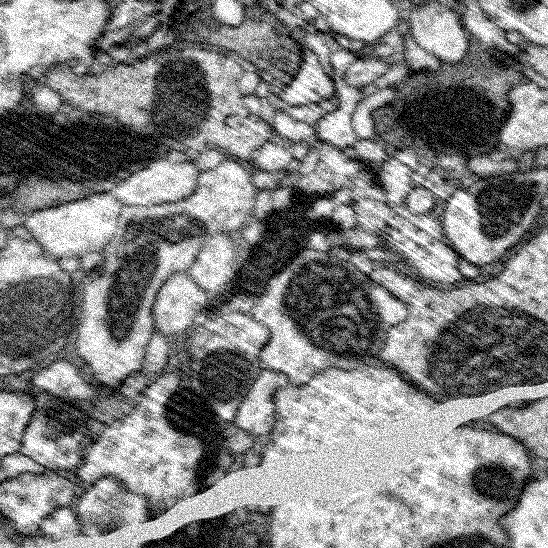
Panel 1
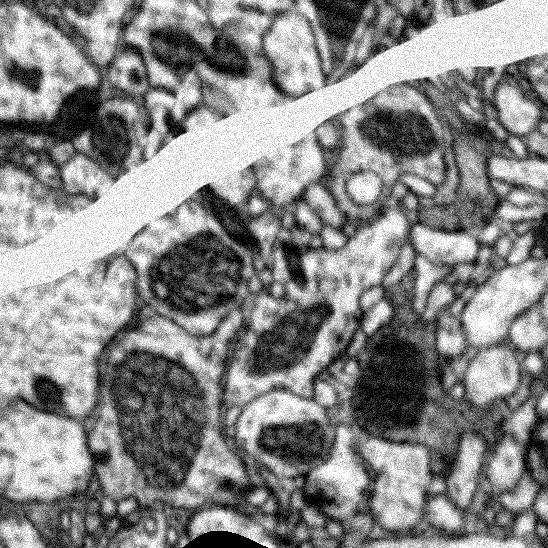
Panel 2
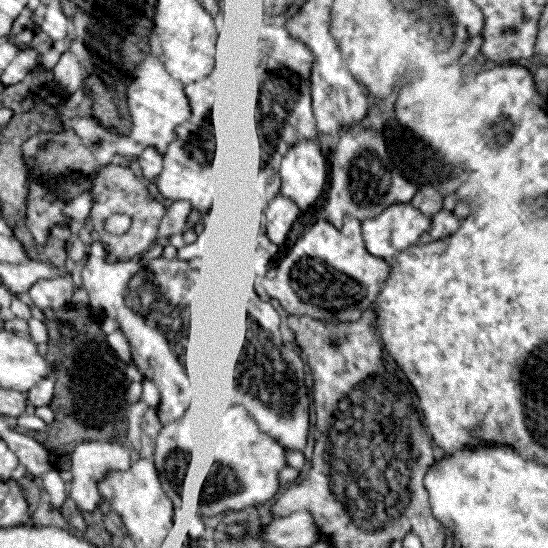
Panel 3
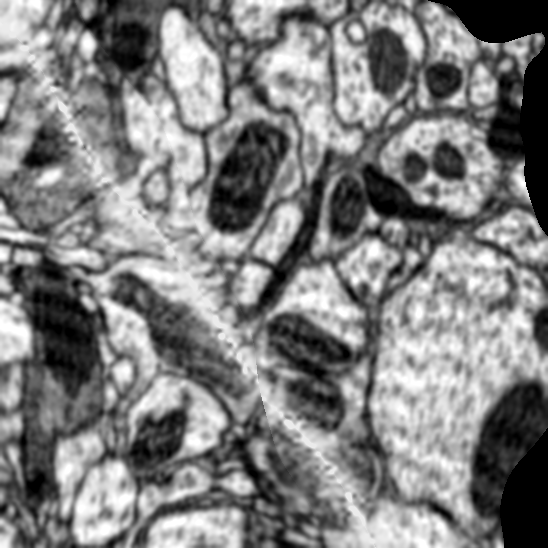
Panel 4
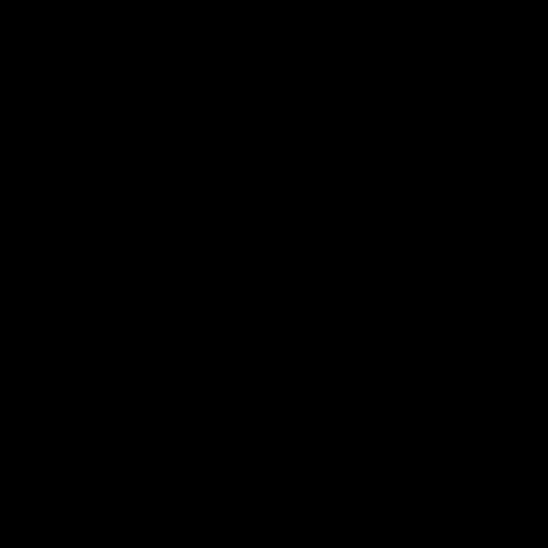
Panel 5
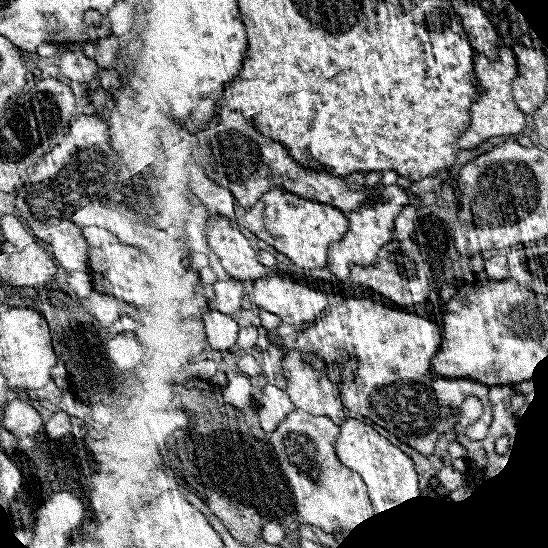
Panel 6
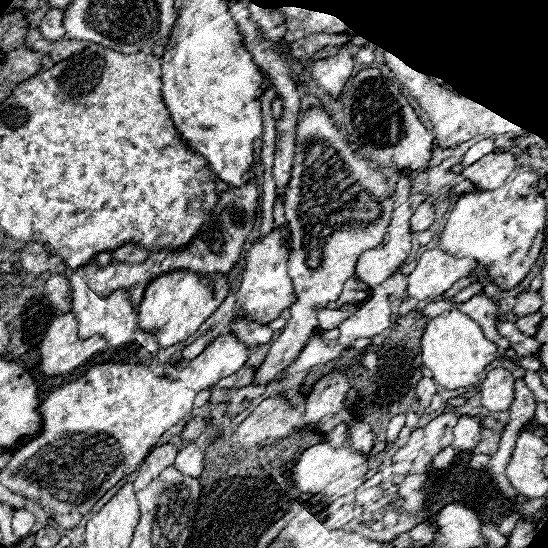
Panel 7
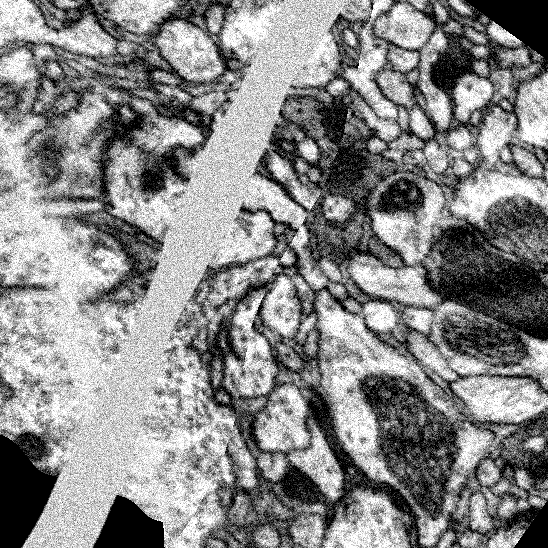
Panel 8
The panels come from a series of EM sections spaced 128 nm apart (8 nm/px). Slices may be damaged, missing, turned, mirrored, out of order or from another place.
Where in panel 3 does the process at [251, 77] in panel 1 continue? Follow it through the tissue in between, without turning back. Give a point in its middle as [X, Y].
[77, 210]

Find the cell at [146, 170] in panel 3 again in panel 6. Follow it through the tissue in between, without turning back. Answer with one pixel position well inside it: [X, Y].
[273, 405]

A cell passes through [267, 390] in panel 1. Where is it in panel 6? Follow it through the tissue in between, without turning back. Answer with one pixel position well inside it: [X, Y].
[369, 226]

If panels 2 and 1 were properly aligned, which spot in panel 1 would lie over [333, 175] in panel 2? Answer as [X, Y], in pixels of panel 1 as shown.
[236, 159]

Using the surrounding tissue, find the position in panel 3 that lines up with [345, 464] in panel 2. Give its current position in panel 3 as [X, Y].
[143, 495]

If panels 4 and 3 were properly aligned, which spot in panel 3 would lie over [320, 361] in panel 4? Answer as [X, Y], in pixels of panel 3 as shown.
[335, 294]

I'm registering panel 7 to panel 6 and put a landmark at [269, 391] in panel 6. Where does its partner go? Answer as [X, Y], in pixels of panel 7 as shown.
[198, 443]

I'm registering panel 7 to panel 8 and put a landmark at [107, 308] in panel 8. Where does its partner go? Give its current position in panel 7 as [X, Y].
[187, 178]

